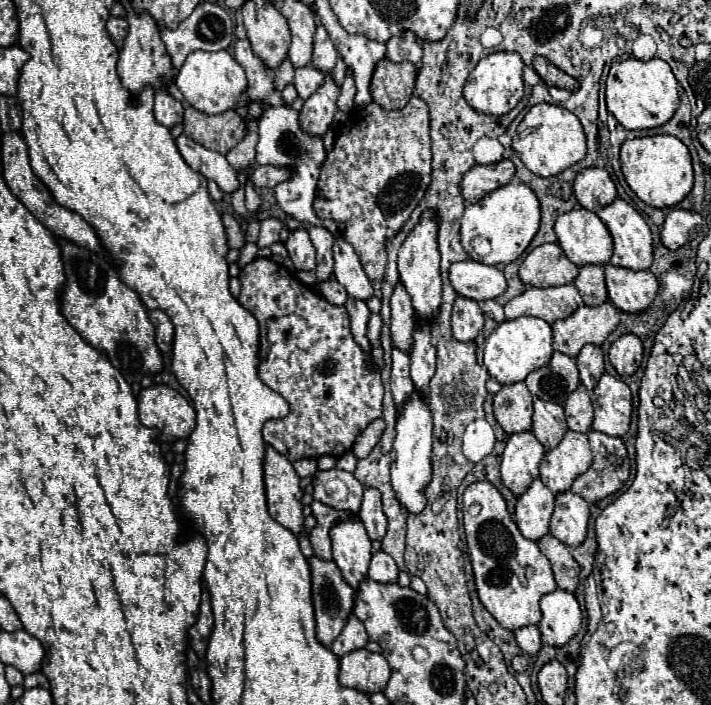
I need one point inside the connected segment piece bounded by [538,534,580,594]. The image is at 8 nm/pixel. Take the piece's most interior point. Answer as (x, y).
(566, 569)

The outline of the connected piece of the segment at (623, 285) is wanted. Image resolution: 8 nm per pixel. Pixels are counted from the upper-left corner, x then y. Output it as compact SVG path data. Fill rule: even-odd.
M612 264L604 266L608 296L622 312L642 312L646 310L656 292L658 280L650 270L628 270Z

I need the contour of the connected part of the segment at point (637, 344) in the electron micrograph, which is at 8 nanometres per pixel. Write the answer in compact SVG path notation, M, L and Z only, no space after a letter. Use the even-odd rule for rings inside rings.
M624 334L610 346L608 358L620 376L630 376L642 364L642 354L644 350L640 338L634 334Z

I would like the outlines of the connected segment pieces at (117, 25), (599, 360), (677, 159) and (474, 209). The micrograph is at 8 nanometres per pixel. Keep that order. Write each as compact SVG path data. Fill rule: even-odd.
M110 16L108 22L106 22L106 30L108 30L112 42L116 44L116 48L120 50L120 48L122 48L122 42L124 42L124 38L126 38L126 32L128 32L128 22L126 22L124 18L114 18L114 16Z
M584 346L582 352L576 358L578 370L580 370L580 380L582 384L592 392L592 388L598 384L600 376L604 374L604 352L600 346Z
M644 136L626 140L620 148L622 174L634 194L654 208L672 208L692 190L694 172L690 150L676 136Z
M510 182L484 196L480 202L466 206L466 212L460 220L460 240L472 260L490 266L506 266L518 260L528 248L538 232L538 226L540 204L536 194L522 182Z

